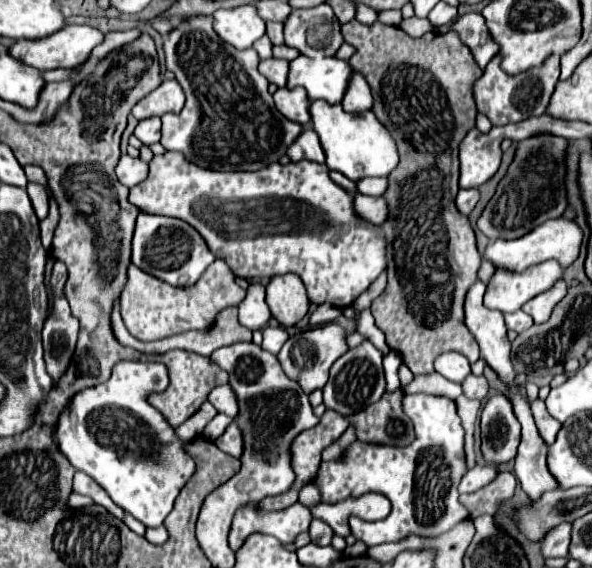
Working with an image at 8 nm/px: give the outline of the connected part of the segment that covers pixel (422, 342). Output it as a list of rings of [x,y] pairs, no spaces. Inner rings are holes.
[[[359,21],[345,23],[341,31],[345,41],[355,47],[355,55],[349,59],[351,67],[361,71],[371,85],[375,97],[373,113],[393,135],[401,155],[399,167],[389,175],[389,189],[383,195],[391,211],[389,219],[381,225],[387,237],[389,283],[385,293],[371,305],[375,323],[385,333],[389,349],[401,353],[403,363],[413,375],[435,373],[433,359],[447,351],[463,353],[475,363],[479,359],[479,347],[465,327],[463,305],[469,287],[479,279],[481,255],[469,219],[455,207],[455,195],[459,191],[459,145],[465,135],[475,129],[477,107],[473,101],[473,83],[483,75],[483,69],[477,67],[473,53],[459,41],[457,33],[425,33],[413,39],[399,27],[383,23],[367,27]]]

